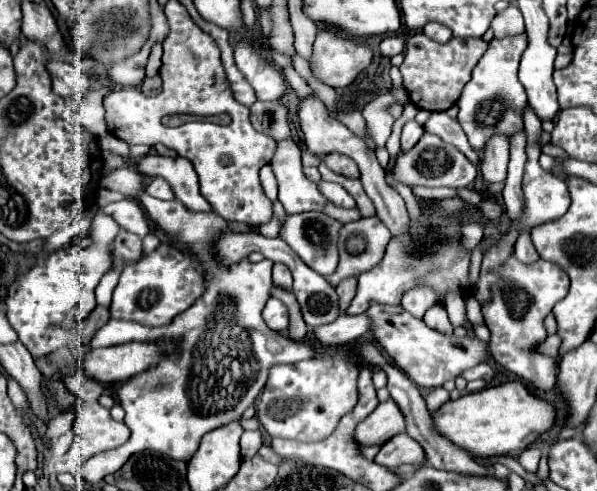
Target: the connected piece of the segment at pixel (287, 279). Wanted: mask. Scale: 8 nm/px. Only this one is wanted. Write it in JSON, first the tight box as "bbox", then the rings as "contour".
{"bbox":[272,263,292,291],"contour":[[[274,263],[274,267],[272,267],[272,281],[274,281],[276,287],[282,287],[282,289],[290,291],[292,289],[290,269],[284,263]]]}

